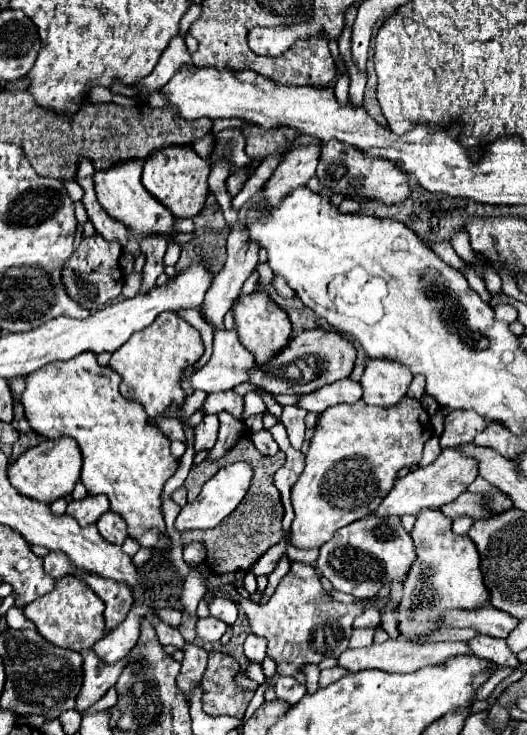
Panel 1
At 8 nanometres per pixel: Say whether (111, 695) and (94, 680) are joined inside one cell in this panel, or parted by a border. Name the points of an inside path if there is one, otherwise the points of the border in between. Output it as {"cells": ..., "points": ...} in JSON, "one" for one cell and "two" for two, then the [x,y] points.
{"cells":"two","points":[[82,715],[96,702],[101,700],[107,691],[114,686]]}

